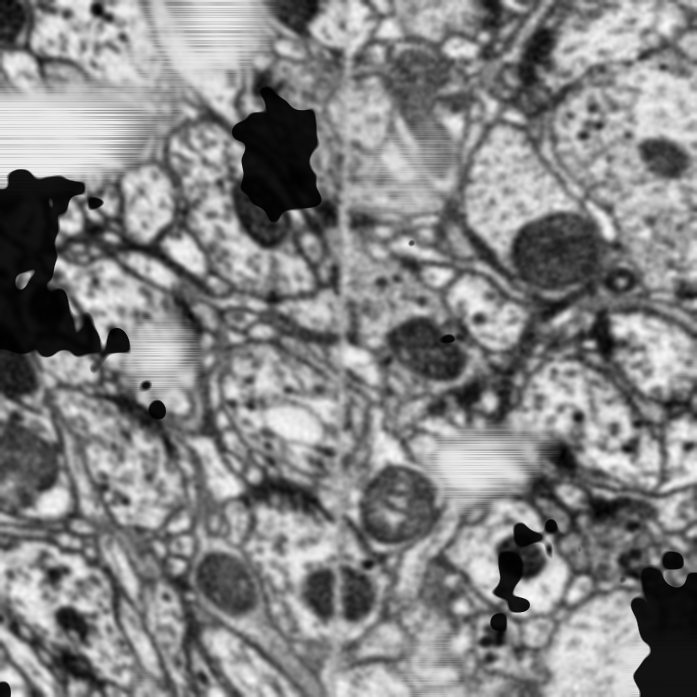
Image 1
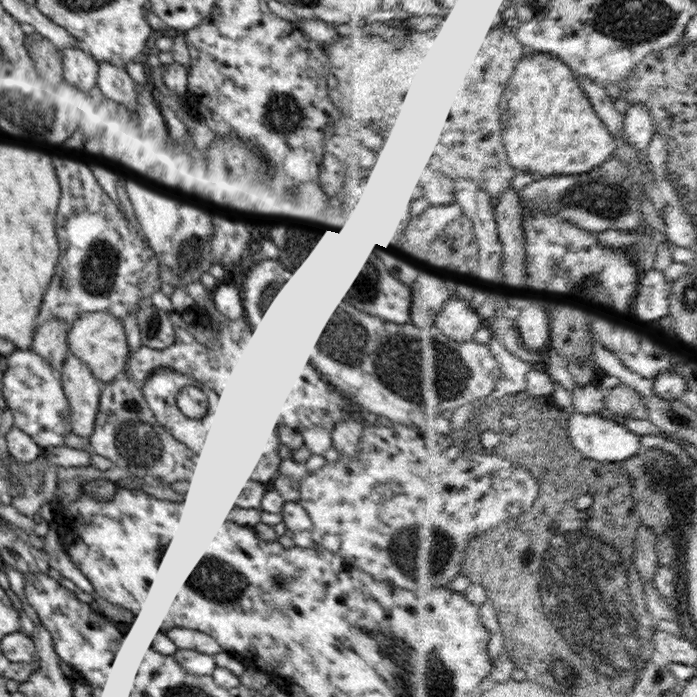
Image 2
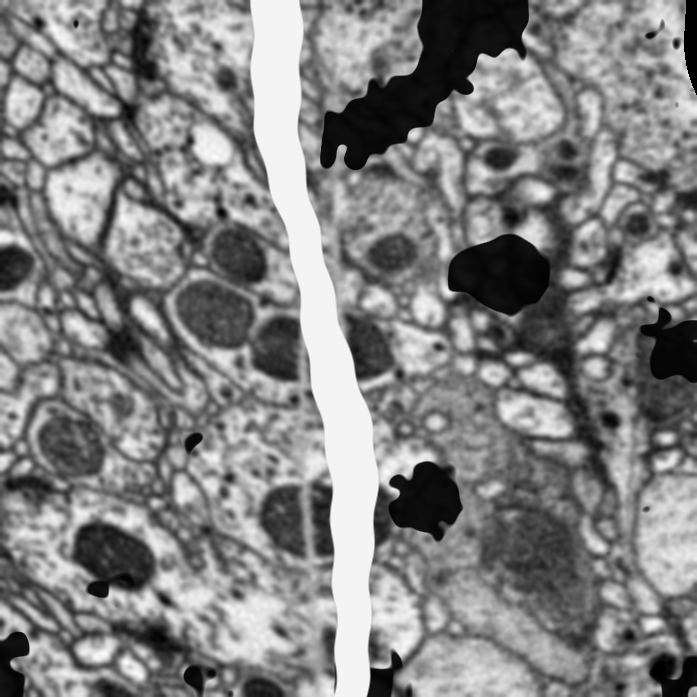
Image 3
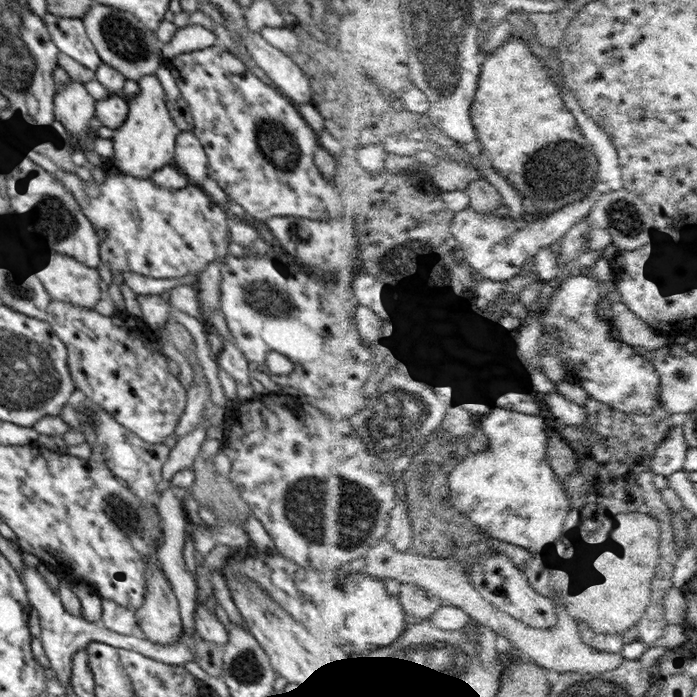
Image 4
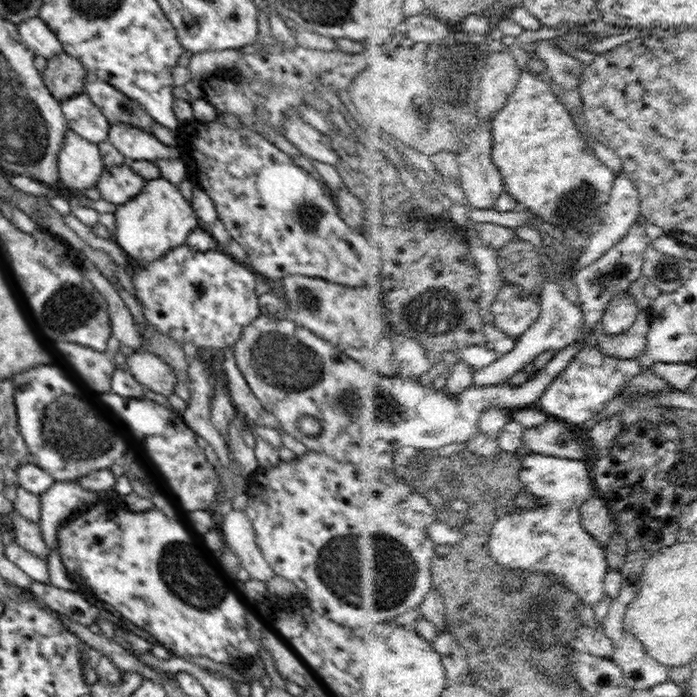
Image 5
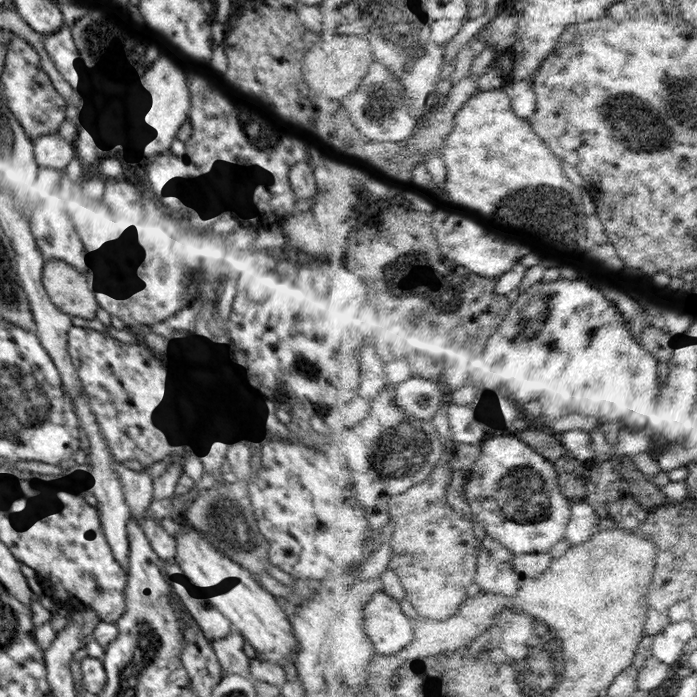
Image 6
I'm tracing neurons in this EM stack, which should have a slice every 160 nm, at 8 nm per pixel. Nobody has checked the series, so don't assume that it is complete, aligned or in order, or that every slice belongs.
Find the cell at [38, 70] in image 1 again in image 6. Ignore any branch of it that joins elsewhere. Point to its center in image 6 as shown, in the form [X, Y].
[37, 10]

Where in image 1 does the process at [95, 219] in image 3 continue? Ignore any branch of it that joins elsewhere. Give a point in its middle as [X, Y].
[149, 204]

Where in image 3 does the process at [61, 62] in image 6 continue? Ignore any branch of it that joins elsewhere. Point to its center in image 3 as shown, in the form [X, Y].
[29, 63]

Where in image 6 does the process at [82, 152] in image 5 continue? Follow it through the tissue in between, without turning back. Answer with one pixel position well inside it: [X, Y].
[50, 149]

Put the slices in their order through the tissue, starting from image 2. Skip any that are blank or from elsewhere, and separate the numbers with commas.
2, 3, 5, 4, 1, 6

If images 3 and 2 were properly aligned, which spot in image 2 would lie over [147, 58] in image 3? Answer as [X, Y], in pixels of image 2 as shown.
[201, 81]

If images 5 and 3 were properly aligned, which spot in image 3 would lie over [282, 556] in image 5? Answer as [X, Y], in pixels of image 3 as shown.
[223, 507]

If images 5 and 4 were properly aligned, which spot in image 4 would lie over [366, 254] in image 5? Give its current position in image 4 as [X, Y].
[341, 198]

